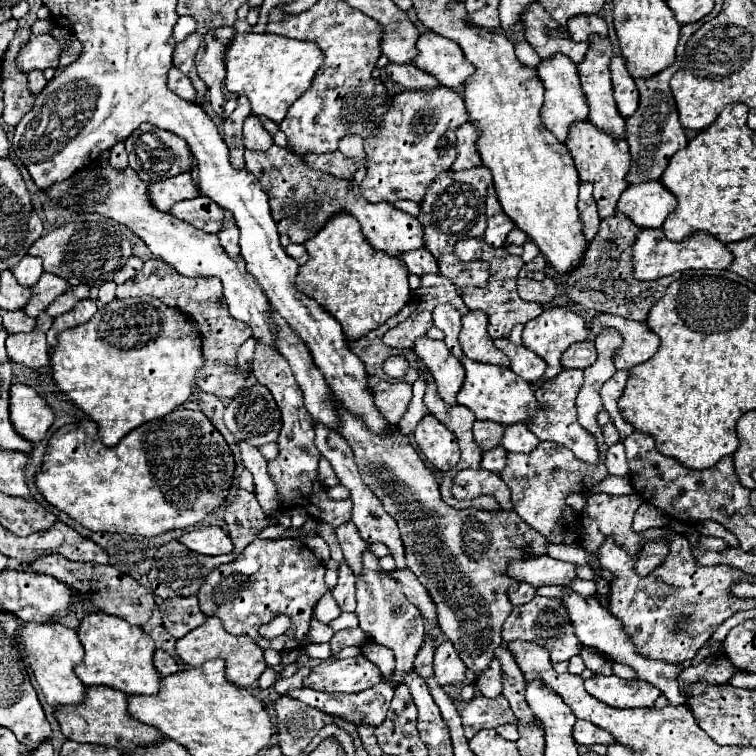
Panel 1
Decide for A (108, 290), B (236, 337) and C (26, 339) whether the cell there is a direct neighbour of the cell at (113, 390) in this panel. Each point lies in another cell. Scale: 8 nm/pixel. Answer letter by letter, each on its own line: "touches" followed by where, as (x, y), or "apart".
A: touches (107, 303)
B: touches (182, 314)
C: touches (49, 358)

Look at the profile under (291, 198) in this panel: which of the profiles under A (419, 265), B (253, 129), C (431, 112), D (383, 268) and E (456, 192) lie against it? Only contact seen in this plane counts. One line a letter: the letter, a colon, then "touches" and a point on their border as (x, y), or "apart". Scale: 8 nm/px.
A: touches (411, 250)
B: touches (259, 150)
C: touches (371, 201)
D: touches (360, 230)
E: touches (422, 230)

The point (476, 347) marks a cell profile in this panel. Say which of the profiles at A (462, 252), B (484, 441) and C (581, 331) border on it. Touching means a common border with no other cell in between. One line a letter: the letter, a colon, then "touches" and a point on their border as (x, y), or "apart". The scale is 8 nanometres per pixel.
A: touches (487, 320)
B: apart
C: apart

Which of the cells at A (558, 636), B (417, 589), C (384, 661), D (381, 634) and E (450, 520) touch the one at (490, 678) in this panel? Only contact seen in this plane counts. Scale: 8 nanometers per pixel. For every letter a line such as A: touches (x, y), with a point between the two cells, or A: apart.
A: apart
B: apart
C: apart
D: apart
E: touches (485, 668)

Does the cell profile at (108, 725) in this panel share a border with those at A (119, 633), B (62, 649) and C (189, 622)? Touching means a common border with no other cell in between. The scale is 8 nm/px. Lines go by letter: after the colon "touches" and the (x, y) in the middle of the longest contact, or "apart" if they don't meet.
A: touches (109, 687)
B: touches (73, 703)
C: apart

